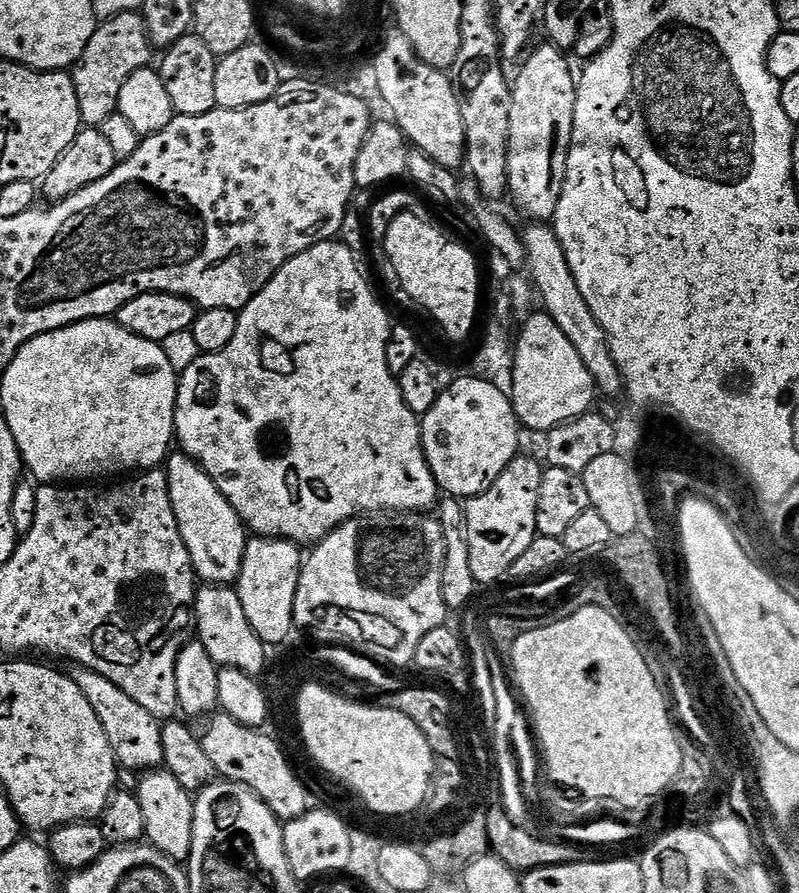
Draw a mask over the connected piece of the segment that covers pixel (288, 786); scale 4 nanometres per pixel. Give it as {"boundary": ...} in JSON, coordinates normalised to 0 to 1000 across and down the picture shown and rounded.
{"boundary":[[[272,796],[260,809],[249,830],[253,840],[267,853],[272,870],[290,873],[323,889],[323,894],[338,903],[338,907],[352,920],[383,913],[393,900],[390,887],[375,875],[374,867],[365,861],[359,844],[350,839],[343,825],[334,824],[334,819],[308,813],[278,796]]]}

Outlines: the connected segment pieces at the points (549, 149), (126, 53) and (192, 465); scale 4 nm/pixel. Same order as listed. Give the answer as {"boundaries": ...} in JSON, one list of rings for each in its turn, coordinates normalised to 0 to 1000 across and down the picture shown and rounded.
{"boundaries":[[[[685,47],[660,59],[651,82],[638,97],[638,159],[636,160],[636,214],[666,249],[686,249],[698,235],[708,199],[711,169],[721,118],[722,86],[716,85],[712,64]]],[[[174,12],[155,13],[121,26],[120,37],[113,43],[103,65],[89,77],[93,105],[98,105],[101,135],[110,141],[124,141],[148,124],[148,105],[163,83],[191,71],[193,55],[185,45],[185,35]]],[[[217,505],[208,516],[210,530],[210,552],[213,553],[213,567],[218,571],[218,580],[223,585],[223,594],[228,598],[228,607],[238,620],[240,637],[245,639],[247,651],[257,655],[273,654],[277,656],[294,655],[298,643],[303,638],[303,625],[310,610],[313,600],[308,595],[300,577],[283,562],[283,553],[268,544],[263,531],[250,521],[249,515],[238,513],[230,506]]]]}

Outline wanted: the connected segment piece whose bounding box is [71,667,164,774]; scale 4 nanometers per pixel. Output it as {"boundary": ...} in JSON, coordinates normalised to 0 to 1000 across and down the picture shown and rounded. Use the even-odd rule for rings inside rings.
{"boundary":[[[96,747],[89,754],[90,763],[108,777],[108,786],[118,791],[118,800],[123,800],[123,809],[128,809],[128,817],[133,817],[133,826],[145,845],[146,857],[151,861],[161,860],[169,867],[179,867],[199,861],[205,854],[203,835],[203,807],[188,795],[173,791],[158,773],[148,773],[138,759],[128,759],[111,748]]]}

